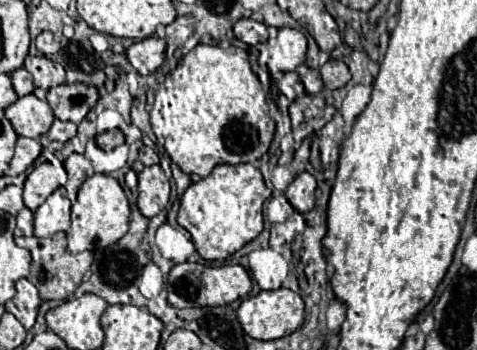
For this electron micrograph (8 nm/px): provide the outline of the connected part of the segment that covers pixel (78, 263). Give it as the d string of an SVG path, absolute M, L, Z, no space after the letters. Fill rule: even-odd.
M58 232L48 238L36 238L36 236L20 236L16 238L16 244L20 248L28 248L32 254L32 276L30 282L38 288L42 300L68 300L74 290L80 286L84 274L90 270L92 264L92 252L80 252L80 254L70 254L66 250L66 234Z

